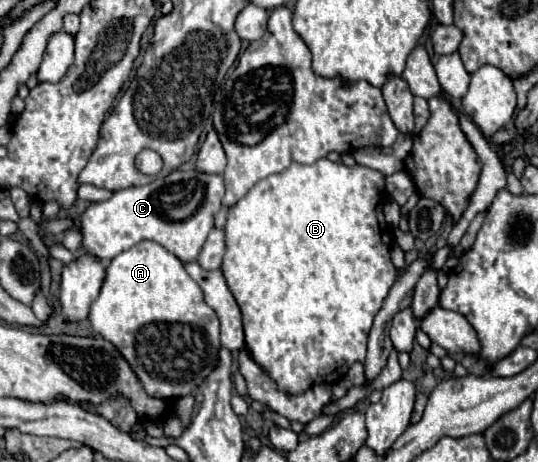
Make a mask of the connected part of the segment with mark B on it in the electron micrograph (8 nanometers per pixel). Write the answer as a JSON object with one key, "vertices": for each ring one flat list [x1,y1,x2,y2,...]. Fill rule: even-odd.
{"vertices":[[319,159,311,165,291,163,283,173,269,175,267,179,259,181,237,205,229,209,227,225,225,225,225,255,223,255,223,277,227,287,231,289,241,313,243,313,243,329,245,329,245,343,251,351,251,357,271,375,279,389,287,393,303,393,315,383,335,383,345,377,353,363,365,363,367,353,367,335,373,325,377,311,381,309,389,289,397,281,397,269,389,259,389,245,391,233,383,219,383,199,385,199,385,175,361,165,345,167,343,163,333,163,329,159]]}

